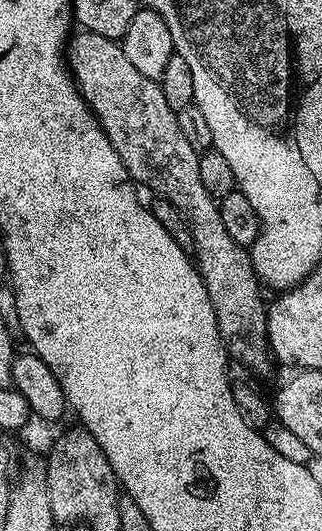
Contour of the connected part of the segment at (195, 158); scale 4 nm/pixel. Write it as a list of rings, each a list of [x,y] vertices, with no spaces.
[[[84,29],[78,30],[67,44],[67,66],[73,82],[77,84],[77,92],[93,110],[93,118],[99,121],[103,133],[107,133],[107,141],[115,145],[115,153],[119,153],[123,165],[129,171],[130,180],[142,188],[150,187],[156,198],[175,205],[189,226],[193,242],[191,255],[207,289],[207,297],[211,297],[211,309],[215,309],[215,321],[219,325],[226,352],[236,362],[238,359],[239,362],[246,363],[253,371],[263,370],[265,362],[270,362],[271,359],[267,337],[267,303],[266,300],[261,300],[263,287],[253,272],[253,256],[246,248],[235,245],[235,241],[231,241],[231,236],[227,234],[223,217],[219,217],[218,200],[207,193],[207,188],[199,177],[199,152],[191,149],[189,142],[183,138],[177,112],[171,109],[171,105],[167,105],[167,97],[163,97],[160,82],[143,77],[143,73],[139,73],[139,69],[127,61],[127,53],[123,53],[118,40],[99,37],[99,33]]]

